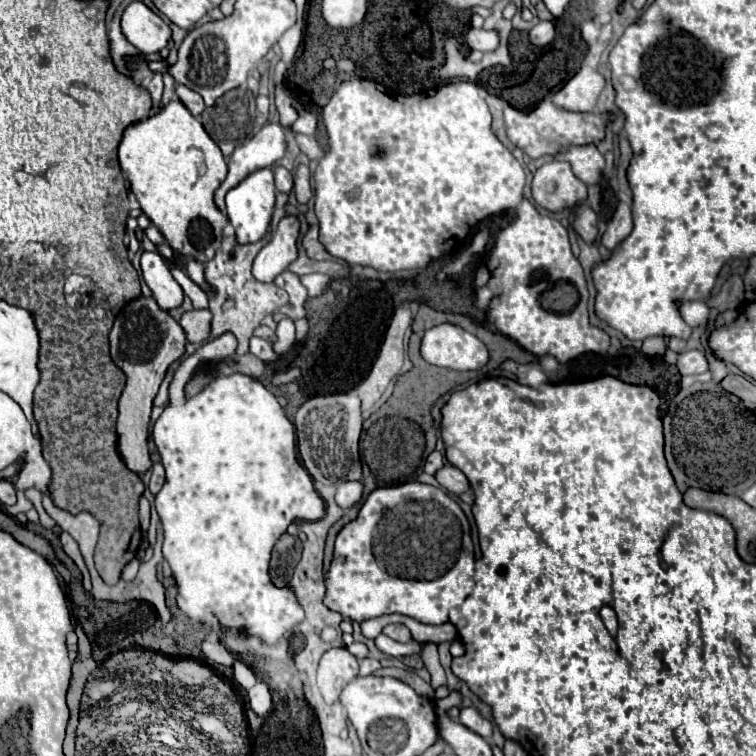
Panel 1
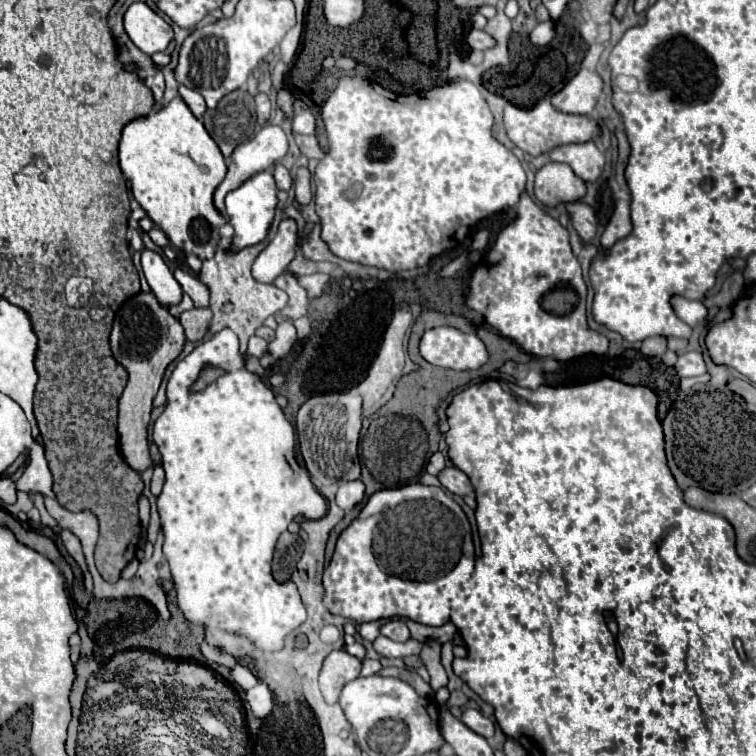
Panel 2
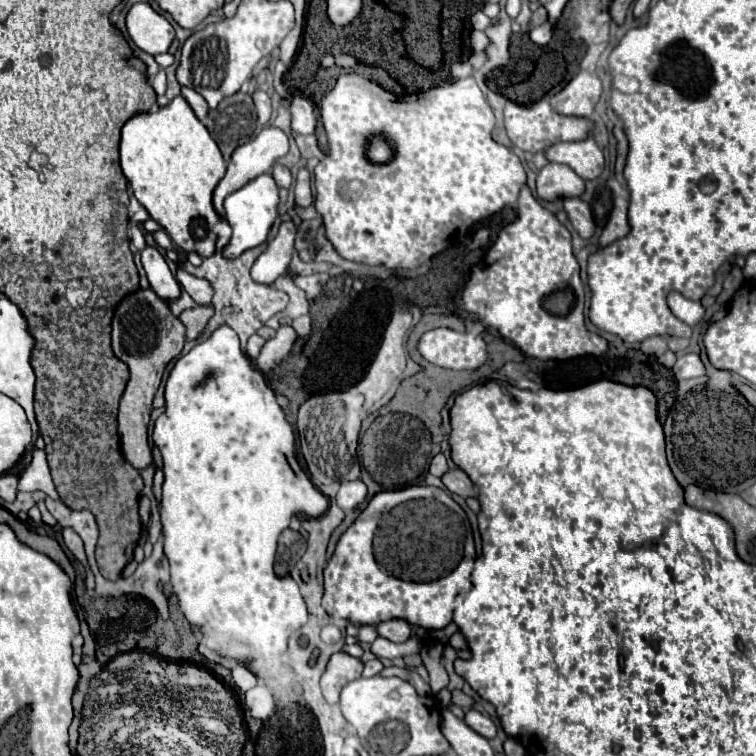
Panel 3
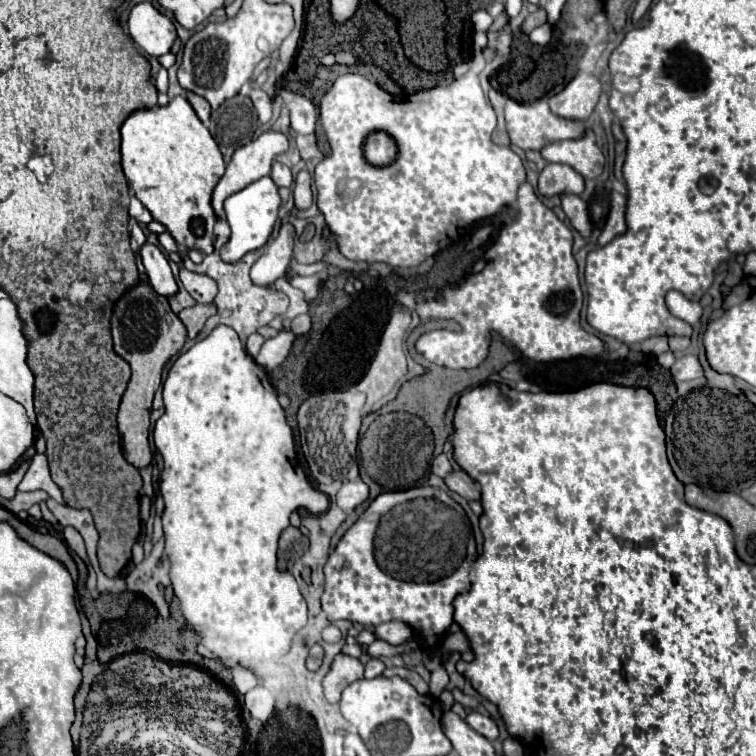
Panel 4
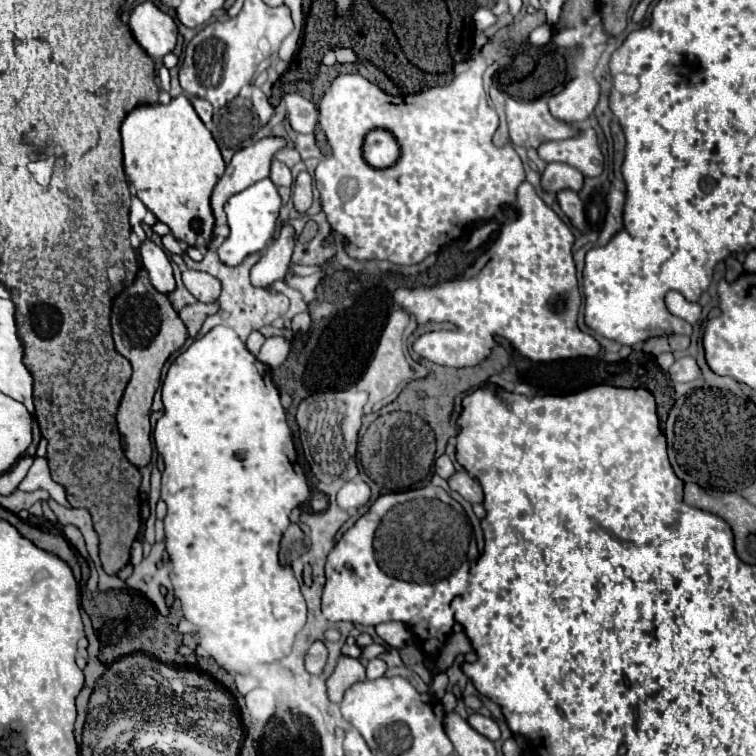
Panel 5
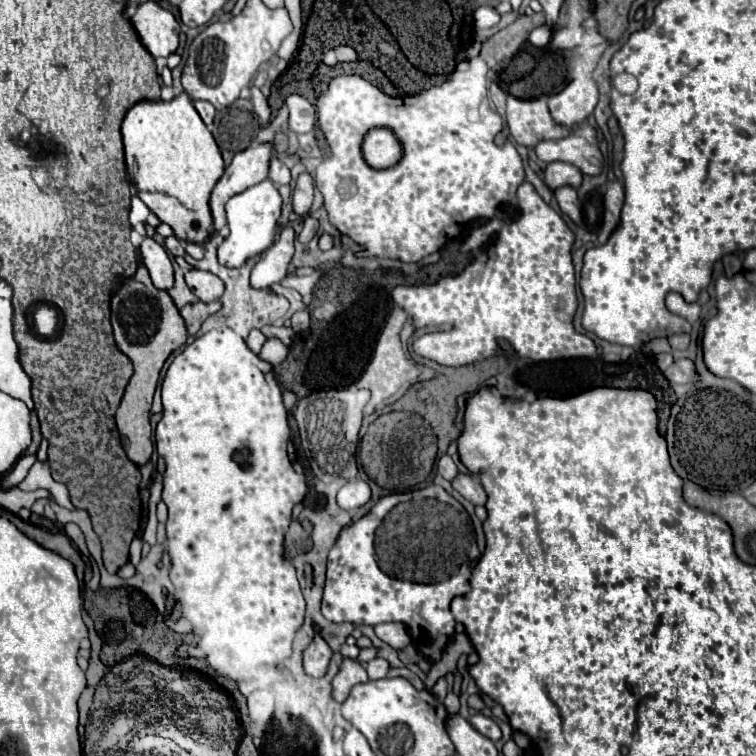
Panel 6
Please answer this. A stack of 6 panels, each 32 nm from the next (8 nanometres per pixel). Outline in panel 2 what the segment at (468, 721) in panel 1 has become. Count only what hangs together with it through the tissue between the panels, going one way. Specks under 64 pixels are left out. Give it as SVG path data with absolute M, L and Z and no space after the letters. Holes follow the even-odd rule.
M474 708L464 710L462 722L464 722L470 730L474 730L476 734L480 734L480 736L484 736L484 738L492 738L492 736L494 736L494 722L492 722L490 718L482 716L482 714L480 714L478 710L474 710Z

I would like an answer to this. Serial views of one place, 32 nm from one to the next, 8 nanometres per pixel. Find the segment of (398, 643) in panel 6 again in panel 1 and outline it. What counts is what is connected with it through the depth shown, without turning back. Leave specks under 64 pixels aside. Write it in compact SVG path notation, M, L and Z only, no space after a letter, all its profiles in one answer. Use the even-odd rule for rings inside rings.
M388 624L388 626L384 626L382 634L390 636L390 638L396 640L396 642L408 642L408 640L412 640L410 630L408 630L404 624Z

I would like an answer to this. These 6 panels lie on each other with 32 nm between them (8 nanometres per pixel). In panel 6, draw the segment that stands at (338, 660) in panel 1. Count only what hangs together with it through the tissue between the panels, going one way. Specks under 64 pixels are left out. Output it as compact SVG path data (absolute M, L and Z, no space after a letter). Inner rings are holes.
M344 658L342 666L340 666L340 672L334 678L334 682L332 682L332 686L334 686L334 698L338 702L344 702L348 698L348 692L356 684L362 684L362 682L368 682L368 674L366 674L364 666L358 664L356 660Z

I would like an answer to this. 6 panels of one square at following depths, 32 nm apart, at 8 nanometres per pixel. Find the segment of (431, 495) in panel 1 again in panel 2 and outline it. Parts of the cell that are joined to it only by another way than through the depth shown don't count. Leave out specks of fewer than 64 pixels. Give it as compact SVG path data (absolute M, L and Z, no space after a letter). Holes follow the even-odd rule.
M408 484L402 488L388 488L374 492L358 518L340 534L334 556L324 570L324 606L330 614L348 618L354 624L400 616L424 626L444 626L450 620L454 598L472 578L472 572L472 530L460 504L436 486Z

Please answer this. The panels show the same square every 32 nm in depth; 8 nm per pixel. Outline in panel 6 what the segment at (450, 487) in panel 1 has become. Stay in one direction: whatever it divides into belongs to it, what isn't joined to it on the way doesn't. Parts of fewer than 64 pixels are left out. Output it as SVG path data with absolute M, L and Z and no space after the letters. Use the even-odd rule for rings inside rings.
M460 474L456 476L456 480L452 482L454 490L458 490L468 502L476 504L476 506L484 506L486 504L486 492L482 488L480 482L476 482L474 478L470 478L468 474Z

